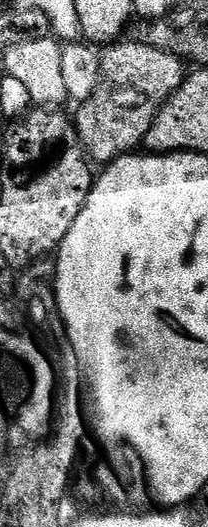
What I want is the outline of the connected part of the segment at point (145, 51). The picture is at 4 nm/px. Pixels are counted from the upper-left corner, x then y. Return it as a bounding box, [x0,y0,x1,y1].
[73,41,188,164]

